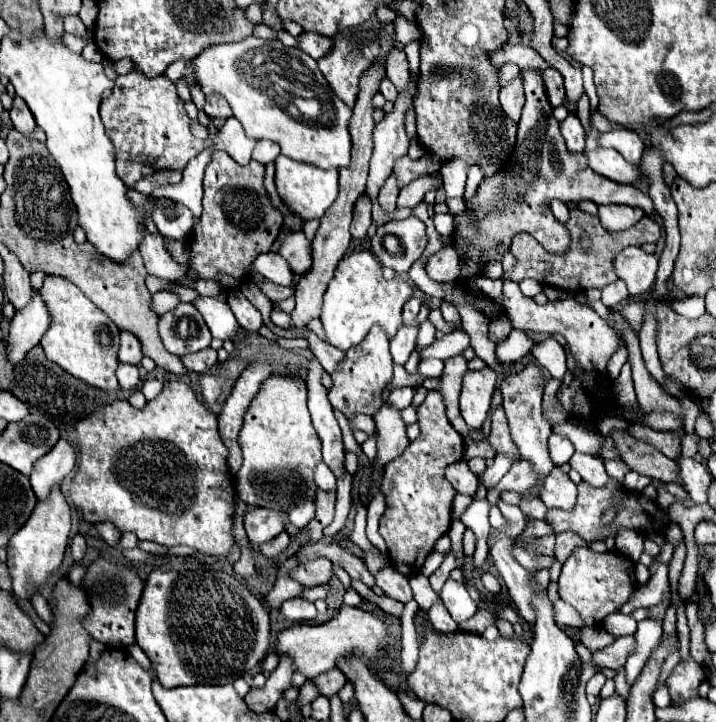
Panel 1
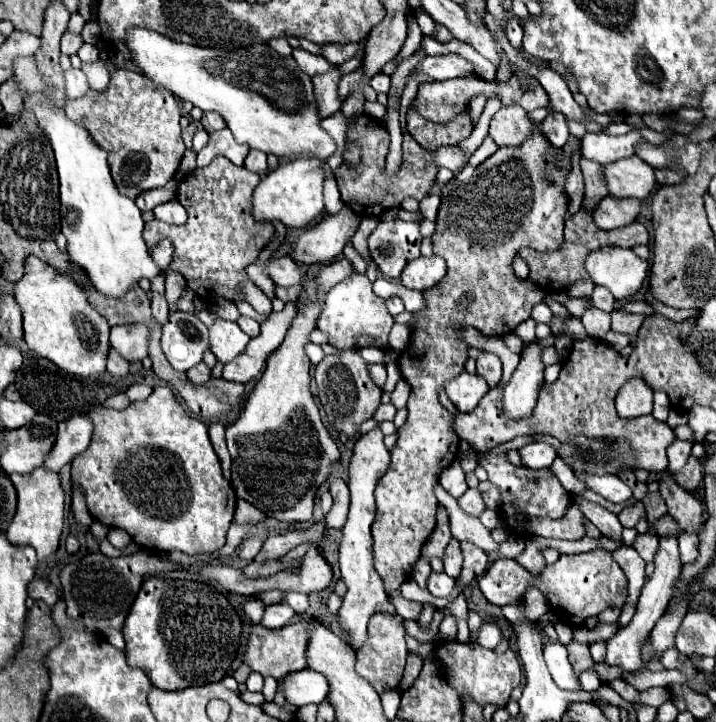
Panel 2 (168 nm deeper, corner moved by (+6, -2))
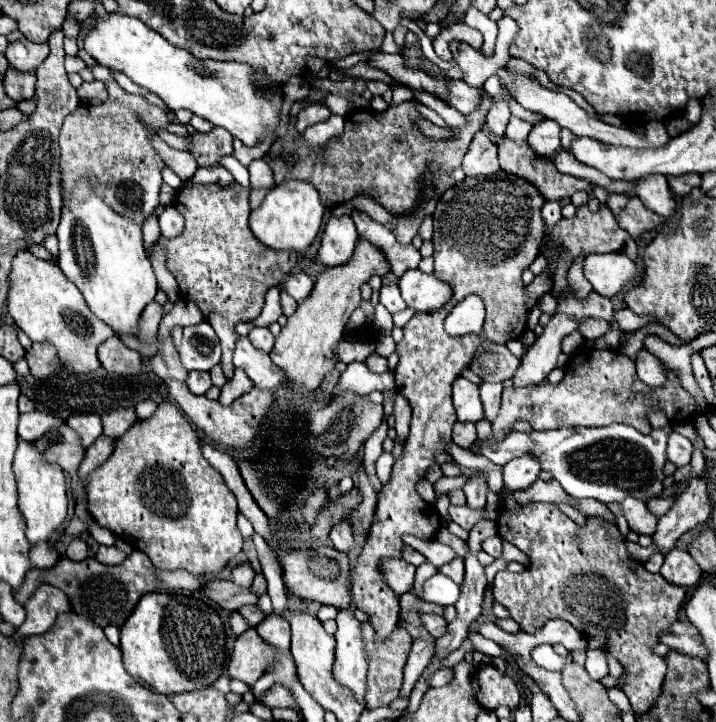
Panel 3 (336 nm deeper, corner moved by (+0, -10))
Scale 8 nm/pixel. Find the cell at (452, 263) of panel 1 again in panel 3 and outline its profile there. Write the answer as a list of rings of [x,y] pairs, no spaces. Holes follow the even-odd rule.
[[[420,270],[404,272],[404,276],[398,278],[398,288],[408,308],[416,312],[434,312],[452,296],[448,284],[438,280],[434,274],[424,274]]]

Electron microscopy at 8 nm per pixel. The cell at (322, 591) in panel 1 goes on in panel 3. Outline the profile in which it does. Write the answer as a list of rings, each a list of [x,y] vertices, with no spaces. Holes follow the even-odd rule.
[[[242,606],[242,608],[238,610],[238,614],[240,614],[250,626],[256,626],[256,624],[264,618],[264,614],[258,610],[258,606]]]

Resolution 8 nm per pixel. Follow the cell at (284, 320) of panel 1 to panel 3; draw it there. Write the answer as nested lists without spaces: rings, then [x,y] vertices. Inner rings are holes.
[[[234,182],[228,188],[222,188],[218,184],[196,184],[180,190],[174,206],[184,216],[186,228],[178,238],[162,238],[166,250],[168,250],[168,270],[178,282],[180,296],[188,302],[194,302],[200,312],[204,314],[206,322],[216,330],[220,344],[222,344],[222,360],[220,366],[224,370],[226,380],[234,374],[232,354],[236,346],[236,330],[234,326],[238,322],[252,322],[256,316],[260,316],[264,306],[264,294],[272,286],[280,286],[284,276],[290,274],[296,266],[298,254],[296,252],[276,252],[254,240],[250,228],[248,228],[248,216],[250,216],[250,204],[248,204],[250,192],[242,188],[238,182]]]

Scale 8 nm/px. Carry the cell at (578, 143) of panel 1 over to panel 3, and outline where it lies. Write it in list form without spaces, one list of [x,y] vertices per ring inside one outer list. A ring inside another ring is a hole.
[[[542,120],[532,126],[528,146],[540,156],[552,156],[560,148],[560,126],[552,120]]]

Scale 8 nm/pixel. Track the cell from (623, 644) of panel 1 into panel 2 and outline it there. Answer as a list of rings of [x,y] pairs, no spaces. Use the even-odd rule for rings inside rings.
[[[662,536],[660,538],[660,546],[658,546],[658,554],[656,554],[656,570],[650,578],[646,578],[644,588],[642,588],[642,596],[638,600],[636,606],[636,614],[630,620],[628,626],[620,628],[610,640],[608,640],[608,652],[606,652],[606,664],[610,666],[620,666],[626,672],[638,672],[644,668],[642,662],[642,644],[646,642],[648,634],[652,632],[654,624],[658,622],[658,618],[662,616],[662,612],[666,612],[670,600],[672,600],[672,590],[680,578],[682,572],[682,562],[680,562],[680,550],[678,550],[678,540],[676,536]]]

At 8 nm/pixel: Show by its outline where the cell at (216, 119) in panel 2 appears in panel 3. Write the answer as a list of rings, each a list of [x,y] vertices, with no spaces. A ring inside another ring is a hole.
[[[214,128],[208,134],[194,132],[194,134],[188,134],[188,140],[192,142],[188,152],[194,156],[194,160],[200,168],[216,166],[216,164],[220,164],[222,156],[228,156],[234,152],[234,148],[232,148],[234,138],[224,128]]]

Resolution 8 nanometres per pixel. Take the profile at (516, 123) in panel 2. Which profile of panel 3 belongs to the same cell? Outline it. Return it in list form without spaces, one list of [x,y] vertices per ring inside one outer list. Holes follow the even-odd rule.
[[[506,138],[504,142],[498,144],[498,158],[500,158],[500,168],[504,172],[520,176],[520,178],[528,180],[530,184],[534,184],[544,200],[560,200],[560,198],[570,198],[578,190],[586,190],[586,192],[594,190],[594,184],[590,184],[588,180],[574,178],[574,176],[568,176],[568,174],[560,174],[550,160],[540,158],[532,150],[528,150],[528,142],[514,142],[514,140]]]

